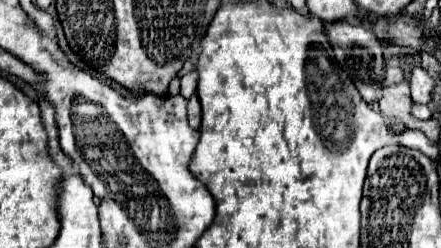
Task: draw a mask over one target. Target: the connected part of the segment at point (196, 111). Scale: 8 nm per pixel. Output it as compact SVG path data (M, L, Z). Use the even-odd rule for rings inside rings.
M191 96L189 98L187 112L189 112L189 126L197 130L199 124L201 124L201 104L199 104L199 98L197 96Z

